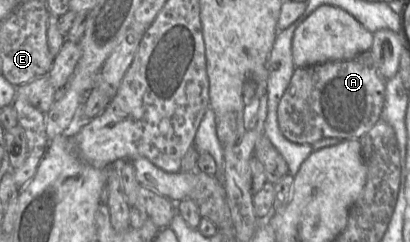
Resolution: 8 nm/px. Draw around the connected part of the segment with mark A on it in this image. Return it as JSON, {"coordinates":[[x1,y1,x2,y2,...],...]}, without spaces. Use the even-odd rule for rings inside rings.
{"coordinates":[[370,51,356,57,295,67,277,109,278,126,291,142,314,144,323,138,359,140,381,121,386,81,377,71]]}

